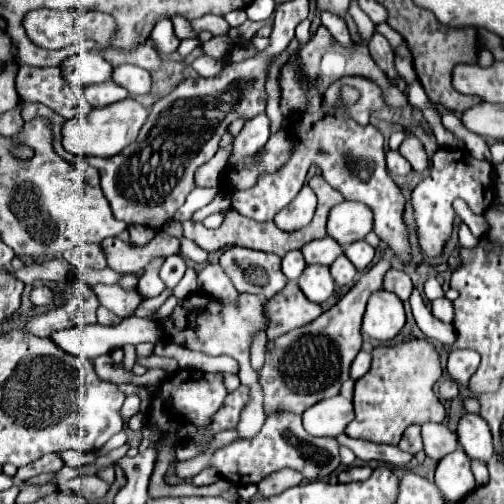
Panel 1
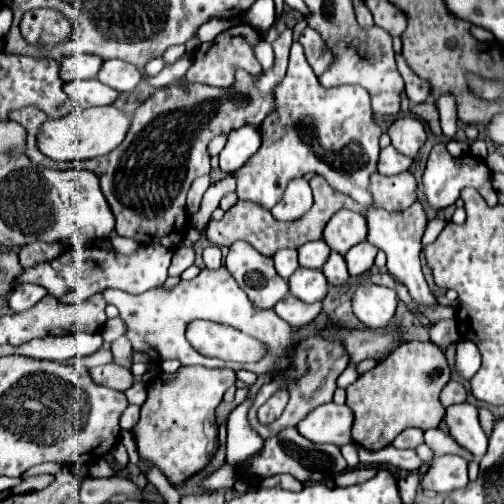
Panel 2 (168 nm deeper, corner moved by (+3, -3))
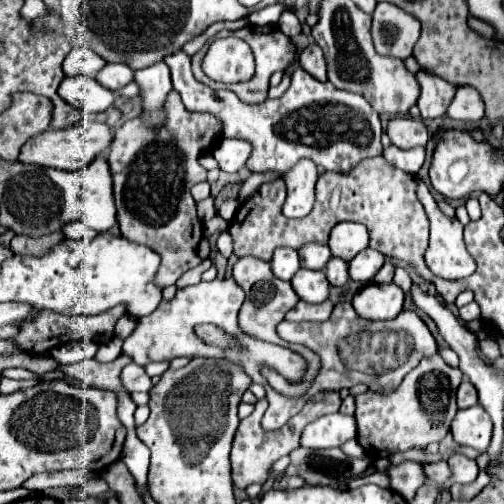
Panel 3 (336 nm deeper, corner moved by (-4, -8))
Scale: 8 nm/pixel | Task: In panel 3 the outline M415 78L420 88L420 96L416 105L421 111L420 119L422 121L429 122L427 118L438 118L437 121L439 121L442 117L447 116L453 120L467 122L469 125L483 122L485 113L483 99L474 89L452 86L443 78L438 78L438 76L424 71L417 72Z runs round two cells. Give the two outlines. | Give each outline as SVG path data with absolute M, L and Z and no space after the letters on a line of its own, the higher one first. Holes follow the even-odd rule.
M424 71L417 72L415 78L420 88L420 96L416 102L421 111L420 119L424 122L429 122L427 118L441 120L446 116L447 108L458 87L452 86L443 78Z
M458 87L458 90L447 108L446 116L453 120L474 123L484 120L484 103L481 96L470 87Z

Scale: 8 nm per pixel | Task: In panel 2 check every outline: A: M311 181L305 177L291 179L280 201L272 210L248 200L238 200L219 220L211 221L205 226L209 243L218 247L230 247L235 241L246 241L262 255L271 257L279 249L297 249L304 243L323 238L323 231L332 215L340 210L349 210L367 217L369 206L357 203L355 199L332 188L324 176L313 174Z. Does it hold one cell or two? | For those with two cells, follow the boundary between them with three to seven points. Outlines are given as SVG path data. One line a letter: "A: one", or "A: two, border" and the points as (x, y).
A: two, border (310, 182), (312, 203), (298, 218), (278, 219), (271, 214), (271, 210)

